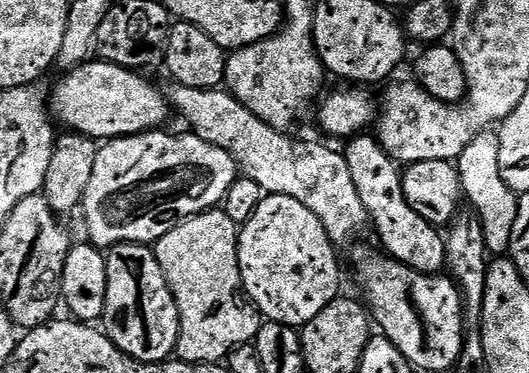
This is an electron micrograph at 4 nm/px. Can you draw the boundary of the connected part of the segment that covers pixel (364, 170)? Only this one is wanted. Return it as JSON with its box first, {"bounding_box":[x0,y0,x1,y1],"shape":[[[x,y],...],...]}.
{"bounding_box":[343,134,445,274],"shape":[[[357,134],[343,145],[346,166],[350,166],[350,178],[354,180],[354,190],[368,211],[371,227],[376,227],[380,240],[384,243],[383,251],[399,264],[413,268],[415,272],[440,274],[445,271],[444,259],[445,237],[441,229],[418,215],[410,208],[402,190],[401,169],[396,161],[384,151],[380,142],[369,134]]]}

